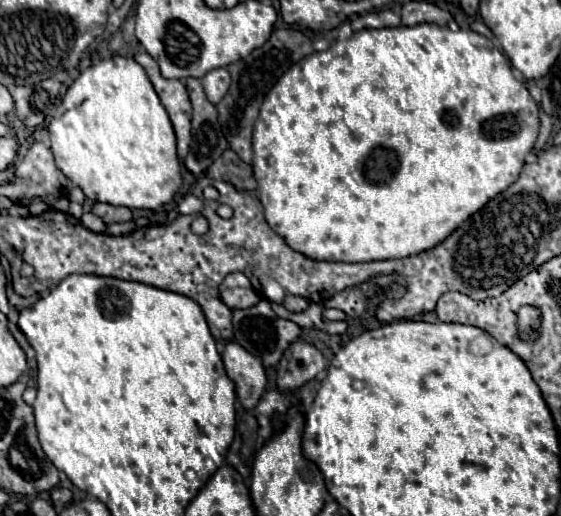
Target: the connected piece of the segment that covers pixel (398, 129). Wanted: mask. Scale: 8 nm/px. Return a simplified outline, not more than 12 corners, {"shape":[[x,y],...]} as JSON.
{"shape":[[421,23],[295,63],[253,129],[265,219],[401,259],[517,181],[539,107]]}

